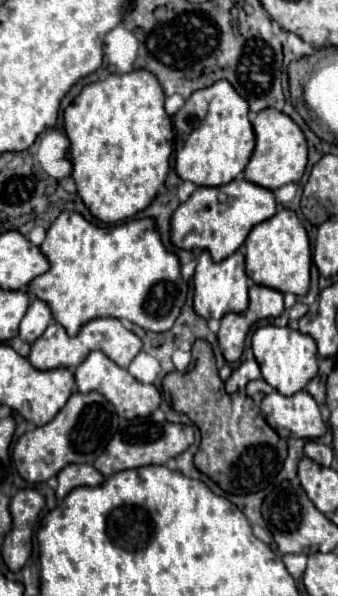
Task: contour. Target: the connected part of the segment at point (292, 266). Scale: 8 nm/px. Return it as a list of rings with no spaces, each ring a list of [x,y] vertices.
[[[280,208],[272,218],[254,226],[244,242],[246,274],[254,284],[274,288],[282,294],[292,292],[304,296],[310,284],[310,242],[308,234],[294,210]]]

